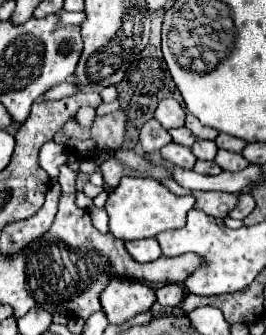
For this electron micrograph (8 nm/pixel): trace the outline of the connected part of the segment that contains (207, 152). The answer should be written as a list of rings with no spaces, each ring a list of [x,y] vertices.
[[[197,139],[195,145],[191,147],[191,151],[193,151],[193,155],[195,155],[197,159],[215,159],[215,155],[217,155],[217,145],[215,145],[215,141]]]

